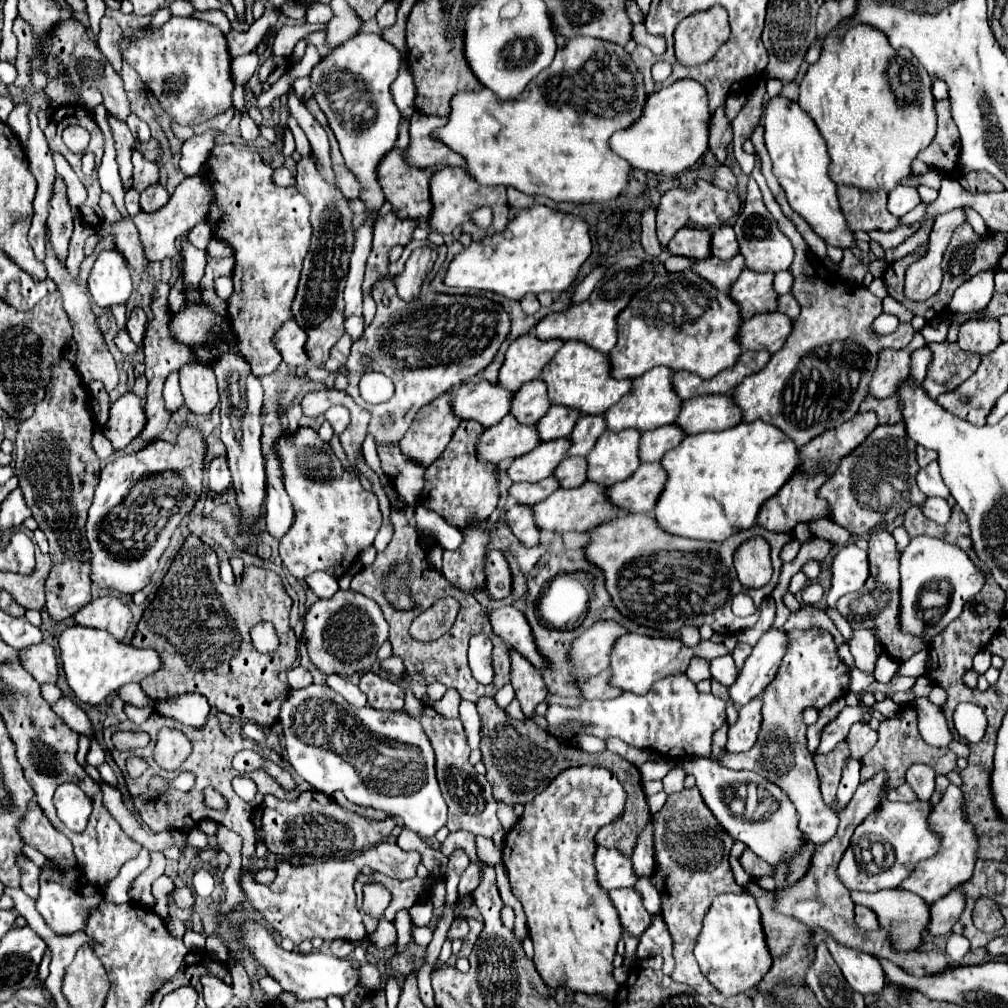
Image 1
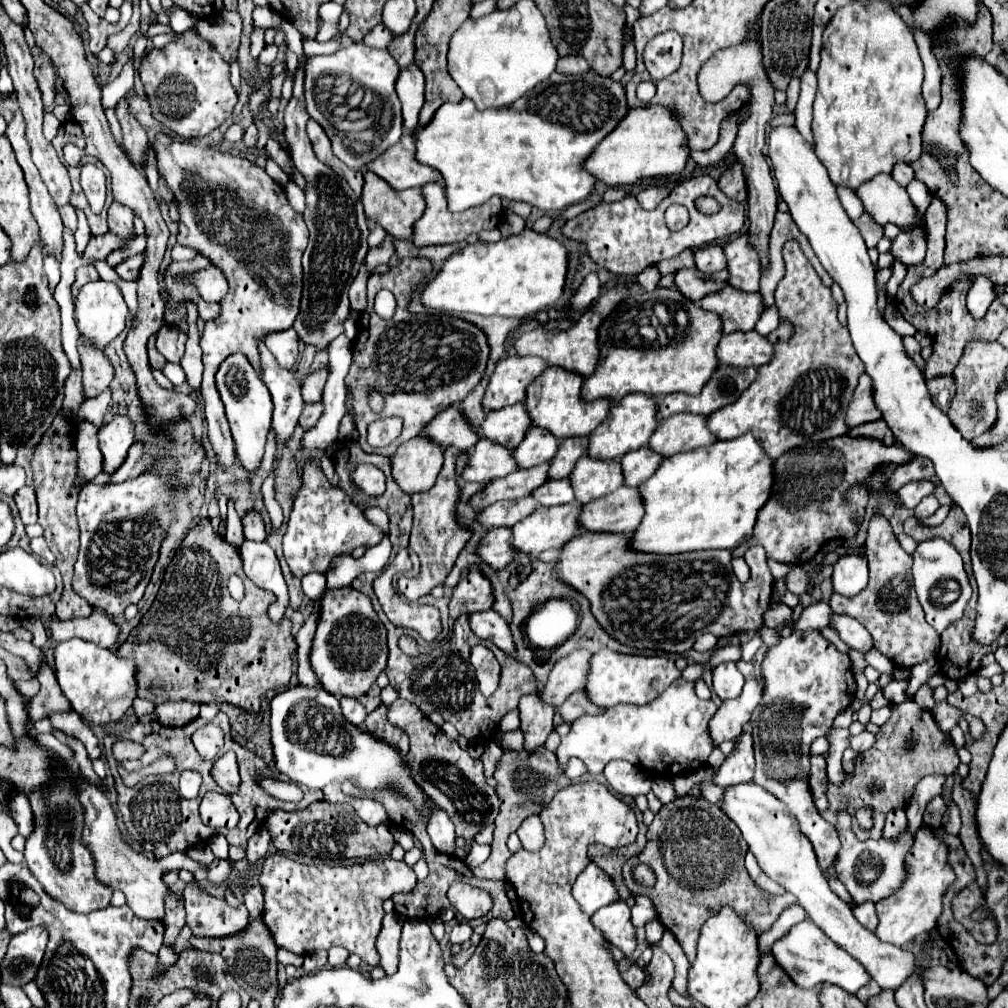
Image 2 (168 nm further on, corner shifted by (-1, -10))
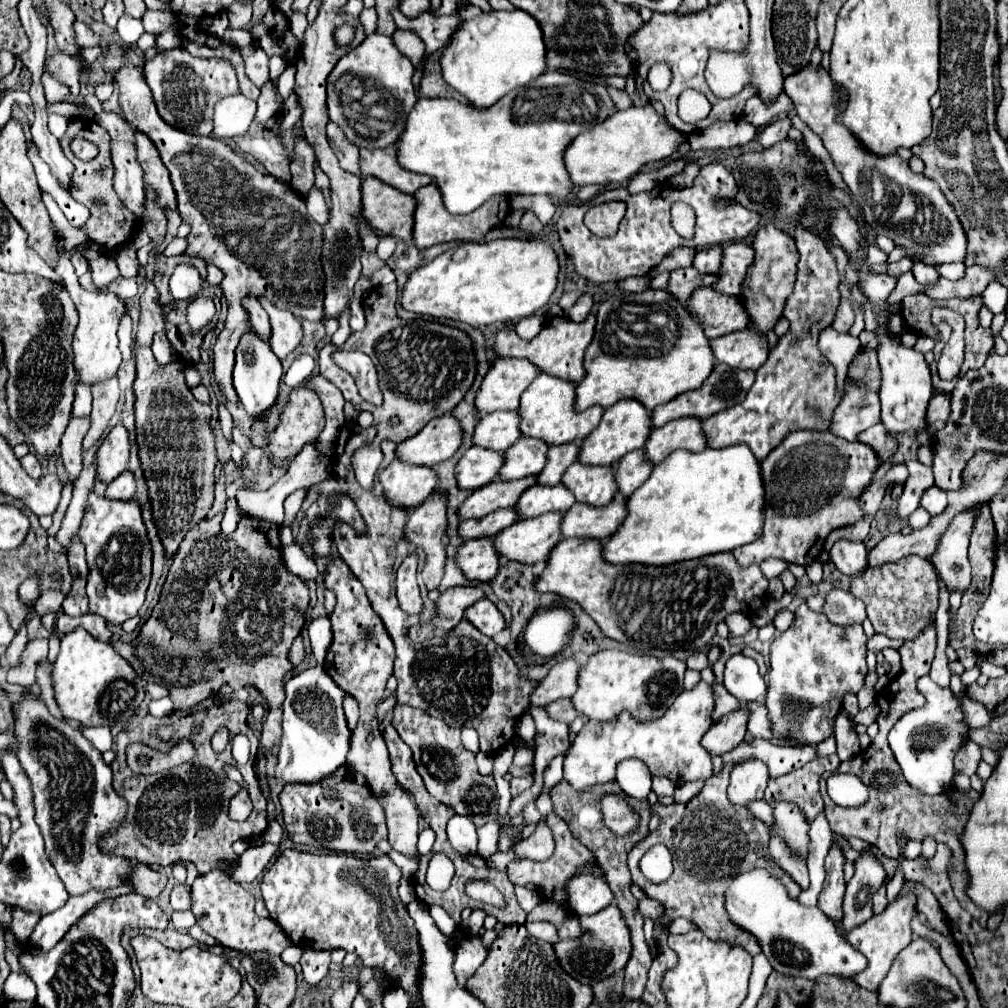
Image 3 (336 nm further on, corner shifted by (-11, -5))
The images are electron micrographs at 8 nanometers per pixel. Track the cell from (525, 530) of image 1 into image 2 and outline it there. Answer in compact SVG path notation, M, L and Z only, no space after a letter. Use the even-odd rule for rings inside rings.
M507 527L491 529L481 539L477 547L477 555L483 559L483 563L493 567L495 571L509 565L515 557L515 549L511 547L511 531Z

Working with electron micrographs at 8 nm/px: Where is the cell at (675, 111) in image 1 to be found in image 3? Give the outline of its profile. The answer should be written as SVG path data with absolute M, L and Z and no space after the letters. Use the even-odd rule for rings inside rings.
M649 104L631 106L627 110L615 112L615 116L607 120L607 124L599 124L599 128L581 132L571 142L571 148L567 148L565 164L575 186L621 184L625 180L631 180L635 174L639 174L641 166L645 164L669 162L673 152L677 152L685 140L687 136L675 130Z

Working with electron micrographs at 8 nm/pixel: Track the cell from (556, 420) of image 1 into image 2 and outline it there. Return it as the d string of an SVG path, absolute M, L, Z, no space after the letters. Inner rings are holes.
M531 427L525 433L525 439L513 449L513 459L517 467L529 469L549 461L557 453L557 447L559 447L557 437L553 437L551 433L545 433L543 429Z

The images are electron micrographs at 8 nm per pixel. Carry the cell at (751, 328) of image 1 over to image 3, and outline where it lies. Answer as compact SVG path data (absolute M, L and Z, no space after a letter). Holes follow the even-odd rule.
M745 328L735 334L727 334L711 340L713 354L717 362L731 368L761 368L769 356L767 338L755 328Z

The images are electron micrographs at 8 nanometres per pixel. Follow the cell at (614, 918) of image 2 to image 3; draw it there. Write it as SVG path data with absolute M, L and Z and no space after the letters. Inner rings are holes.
M611 904L611 906L603 908L603 912L597 912L593 916L581 916L579 922L589 932L587 936L579 938L577 942L561 940L555 944L555 952L557 952L559 962L563 964L565 972L583 984L593 984L593 982L605 980L613 972L625 968L625 964L631 958L633 946L631 946L631 930L625 924L621 910L615 904Z

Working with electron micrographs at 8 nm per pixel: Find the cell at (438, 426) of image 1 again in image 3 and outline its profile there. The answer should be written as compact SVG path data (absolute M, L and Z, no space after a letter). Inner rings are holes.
M395 458L381 474L379 480L385 488L385 496L397 506L417 506L421 504L437 486L437 474L427 466L403 464Z

